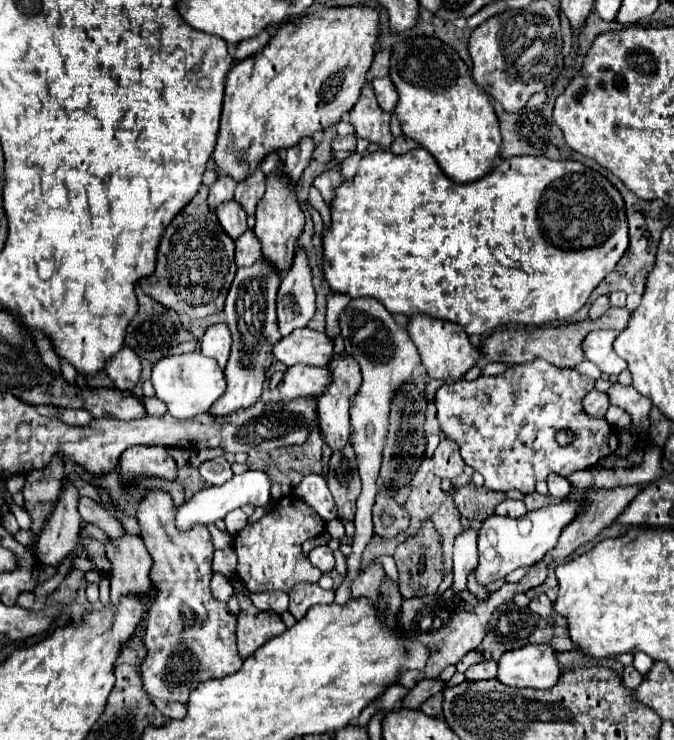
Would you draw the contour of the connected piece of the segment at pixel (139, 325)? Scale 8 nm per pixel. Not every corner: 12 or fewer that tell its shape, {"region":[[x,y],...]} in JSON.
{"region":[[139,285],[125,347],[151,363],[193,341],[179,315]]}

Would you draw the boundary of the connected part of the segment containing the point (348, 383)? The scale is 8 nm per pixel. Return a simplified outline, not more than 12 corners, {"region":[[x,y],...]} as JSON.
{"region":[[333,355],[331,385],[317,401],[331,449],[351,435],[349,397],[361,385],[359,363]]}

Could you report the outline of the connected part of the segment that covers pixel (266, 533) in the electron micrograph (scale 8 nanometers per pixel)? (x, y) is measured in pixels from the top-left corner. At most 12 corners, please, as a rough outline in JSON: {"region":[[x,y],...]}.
{"region":[[297,497],[245,525],[233,549],[251,593],[323,575],[301,545],[325,521]]}

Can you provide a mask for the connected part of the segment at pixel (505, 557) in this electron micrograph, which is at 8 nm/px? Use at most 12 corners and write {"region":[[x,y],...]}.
{"region":[[555,501],[479,529],[477,581],[531,567],[583,509]]}

